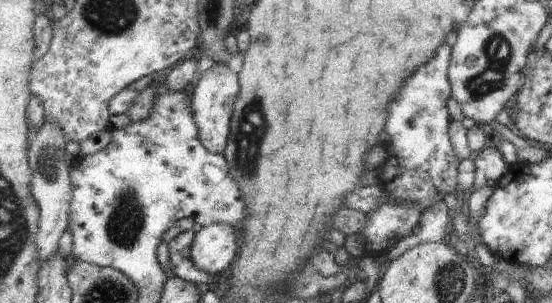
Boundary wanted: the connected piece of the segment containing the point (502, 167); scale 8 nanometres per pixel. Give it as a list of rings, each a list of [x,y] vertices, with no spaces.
[[[498,137],[490,139],[490,144],[474,158],[476,165],[475,191],[483,189],[489,183],[489,179],[500,180],[509,170],[509,165],[503,161],[503,155],[499,153],[498,144]]]

